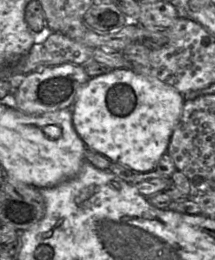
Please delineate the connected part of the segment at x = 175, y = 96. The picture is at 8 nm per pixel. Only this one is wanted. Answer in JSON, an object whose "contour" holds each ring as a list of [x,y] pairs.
{"contour":[[[116,68],[108,73],[90,78],[89,81],[78,90],[74,103],[72,104],[72,121],[77,134],[87,148],[104,155],[112,163],[119,163],[127,168],[130,168],[136,173],[145,173],[154,170],[161,156],[167,152],[171,135],[181,118],[184,103],[185,99],[183,95],[173,86],[166,84],[154,77],[135,73],[131,69]]]}

